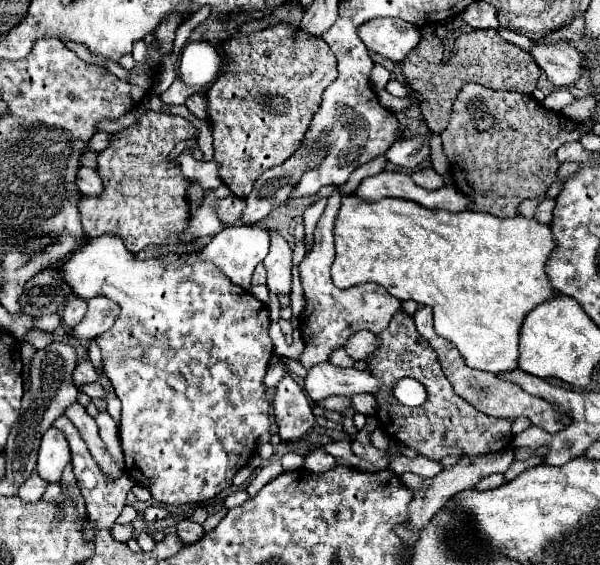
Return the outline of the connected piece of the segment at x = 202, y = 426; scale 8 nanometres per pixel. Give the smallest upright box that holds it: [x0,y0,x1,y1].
[58,235,274,505]

